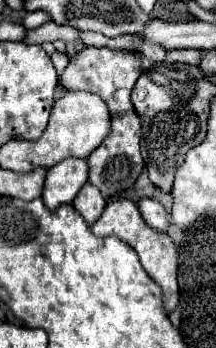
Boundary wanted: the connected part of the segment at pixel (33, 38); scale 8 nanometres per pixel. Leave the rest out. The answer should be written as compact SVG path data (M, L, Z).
M54 21L50 23L44 23L42 27L38 29L32 29L28 31L26 35L26 43L54 43L54 41L64 41L64 43L80 43L80 35L82 31L76 29L76 27L70 27L70 25L58 25Z

